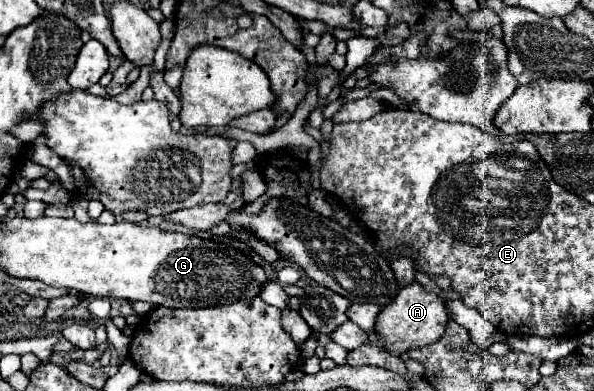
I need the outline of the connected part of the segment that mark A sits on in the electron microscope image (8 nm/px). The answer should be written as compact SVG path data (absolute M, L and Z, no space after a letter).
M413 282L401 288L399 294L393 298L393 302L389 302L389 306L381 308L377 316L375 334L383 342L383 350L391 352L393 356L401 356L403 352L409 352L413 348L421 348L421 346L437 342L441 334L445 332L447 320L449 318L447 318L445 302L433 292L425 292L421 284Z

